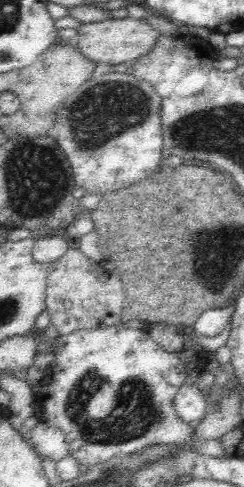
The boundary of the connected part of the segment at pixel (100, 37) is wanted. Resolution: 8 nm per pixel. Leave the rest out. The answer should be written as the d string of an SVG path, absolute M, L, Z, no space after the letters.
M106 19L96 23L86 23L76 29L77 36L72 40L84 57L94 63L108 63L118 65L128 63L146 55L156 47L156 40L161 35L148 23L138 19Z

